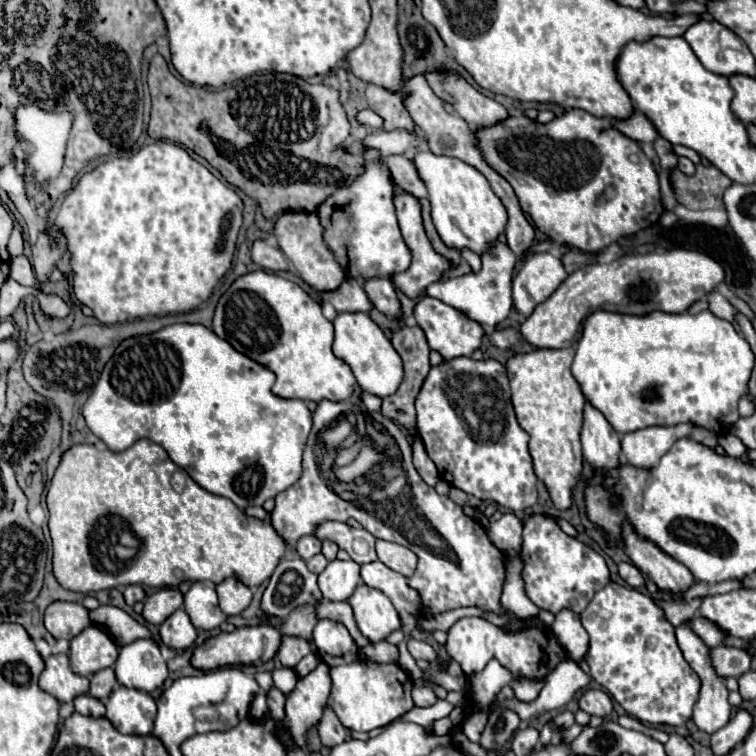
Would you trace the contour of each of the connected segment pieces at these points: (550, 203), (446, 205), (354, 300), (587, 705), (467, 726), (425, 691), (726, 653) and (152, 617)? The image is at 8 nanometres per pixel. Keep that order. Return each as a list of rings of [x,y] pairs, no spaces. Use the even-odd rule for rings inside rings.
[[[572,108],[548,124],[538,124],[530,122],[522,114],[520,118],[510,116],[488,130],[476,130],[476,134],[484,158],[512,184],[524,214],[542,234],[558,244],[568,244],[584,252],[600,252],[618,238],[656,224],[664,214],[658,174],[652,160],[646,158],[634,140],[614,128],[608,118],[598,118],[584,110]]]
[[[420,150],[414,156],[414,164],[428,188],[432,220],[442,242],[456,250],[468,248],[478,256],[494,246],[498,236],[506,230],[506,210],[492,192],[488,180],[466,162],[450,156],[436,156],[428,150]]]
[[[344,278],[342,286],[336,292],[324,292],[320,294],[324,304],[332,304],[336,312],[370,312],[374,306],[368,300],[364,286],[358,280]]]
[[[590,688],[590,690],[586,690],[584,696],[580,698],[580,708],[582,708],[584,712],[588,712],[588,714],[606,718],[606,716],[612,714],[612,700],[610,700],[610,696],[608,696],[606,692]]]
[[[470,714],[470,716],[466,716],[466,720],[462,724],[462,732],[466,734],[466,738],[470,742],[478,742],[480,734],[482,734],[482,730],[486,726],[486,722],[488,722],[486,714]]]
[[[428,684],[424,688],[414,686],[412,688],[412,700],[414,700],[416,706],[430,706],[430,704],[436,702],[436,694],[434,694],[434,690]]]
[[[710,648],[710,664],[714,664],[714,672],[718,672],[718,676],[722,678],[740,678],[750,670],[750,662],[752,656],[740,648]]]
[[[162,588],[144,600],[144,620],[160,626],[172,612],[182,606],[182,594],[176,588]]]

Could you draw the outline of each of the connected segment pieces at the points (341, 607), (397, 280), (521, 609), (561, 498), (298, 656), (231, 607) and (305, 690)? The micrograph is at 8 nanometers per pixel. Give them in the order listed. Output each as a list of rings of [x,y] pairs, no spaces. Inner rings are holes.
[[[322,600],[318,606],[316,606],[316,616],[322,620],[322,618],[328,618],[328,620],[336,620],[336,622],[342,622],[348,632],[352,634],[352,638],[356,640],[356,644],[360,648],[366,646],[366,638],[358,632],[356,628],[356,622],[354,622],[354,614],[352,614],[352,608],[348,602],[330,602],[330,600]]]
[[[402,192],[402,194],[398,194],[398,196],[394,198],[394,204],[396,204],[396,214],[398,214],[398,222],[400,222],[402,236],[404,236],[404,240],[406,240],[408,248],[412,250],[412,264],[410,264],[410,268],[408,268],[406,272],[396,274],[396,276],[392,278],[392,282],[394,282],[406,296],[418,298],[418,296],[428,288],[428,284],[436,282],[442,272],[450,270],[450,264],[448,264],[446,258],[442,258],[440,254],[434,252],[434,248],[432,248],[432,244],[430,244],[430,240],[428,240],[428,236],[426,236],[426,230],[424,230],[424,224],[422,224],[422,206],[420,206],[418,198],[412,196],[412,194],[408,194],[408,192]]]
[[[520,554],[516,558],[508,558],[508,576],[506,576],[506,584],[504,584],[500,602],[504,608],[512,610],[520,620],[534,620],[534,618],[538,618],[538,606],[526,598],[520,572],[522,572]]]
[[[560,348],[518,354],[506,364],[518,424],[530,434],[530,456],[534,460],[536,476],[544,482],[552,504],[558,510],[568,510],[572,506],[572,492],[582,480],[584,466],[580,432],[586,400],[578,388],[578,382],[570,374],[572,360],[574,348]]]
[[[284,636],[282,638],[282,646],[278,650],[278,660],[282,662],[284,668],[292,668],[306,656],[312,652],[312,644],[304,638],[294,638],[294,636]]]
[[[228,578],[222,584],[216,586],[220,608],[226,616],[236,616],[242,614],[250,602],[252,602],[252,592],[248,586],[244,586],[240,580]]]
[[[320,662],[314,672],[298,678],[294,692],[286,698],[284,726],[290,728],[290,734],[298,746],[306,744],[308,728],[318,724],[322,718],[322,710],[330,696],[330,686],[330,668]]]

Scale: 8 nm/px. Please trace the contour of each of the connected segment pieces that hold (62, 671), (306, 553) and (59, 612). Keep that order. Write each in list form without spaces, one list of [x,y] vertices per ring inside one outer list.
[[[54,654],[46,658],[46,668],[40,674],[40,688],[52,694],[60,704],[72,702],[76,696],[88,694],[88,678],[72,672],[68,654]]]
[[[302,536],[296,544],[296,552],[302,560],[310,560],[314,554],[322,552],[322,542],[314,536]]]
[[[52,602],[44,614],[44,626],[54,638],[72,640],[90,624],[88,610],[76,602]]]

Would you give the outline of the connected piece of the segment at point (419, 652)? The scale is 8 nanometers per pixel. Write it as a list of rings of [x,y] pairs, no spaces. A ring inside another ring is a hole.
[[[410,638],[410,640],[408,640],[408,650],[410,650],[410,654],[414,656],[414,660],[426,660],[426,662],[430,662],[430,664],[436,664],[436,662],[438,662],[438,656],[436,656],[434,648],[432,648],[428,642]]]

